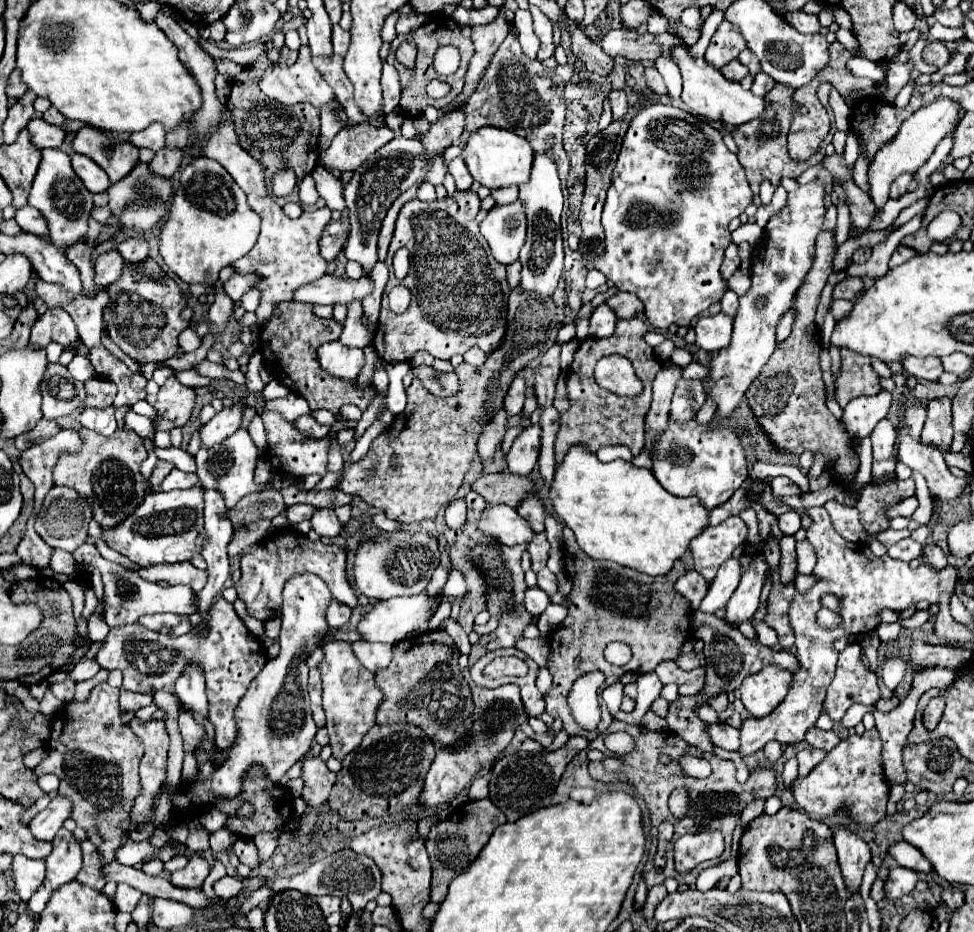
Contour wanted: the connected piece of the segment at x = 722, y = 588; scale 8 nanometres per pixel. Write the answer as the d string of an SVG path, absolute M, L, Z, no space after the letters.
M730 558L720 566L716 578L710 582L706 596L700 602L700 612L714 614L718 608L724 608L734 590L738 588L740 582L740 562L736 558Z

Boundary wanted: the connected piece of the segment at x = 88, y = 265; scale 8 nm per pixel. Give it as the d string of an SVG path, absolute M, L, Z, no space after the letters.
M94 218L88 220L88 234L84 236L84 240L80 240L80 244L76 244L72 250L68 248L68 258L78 266L80 274L82 274L82 284L84 284L84 294L88 298L96 296L96 282L94 282L94 262L92 262L92 254L96 250L96 246L92 246L92 242L96 242L96 234L100 234L100 230L104 230L104 224L96 222Z

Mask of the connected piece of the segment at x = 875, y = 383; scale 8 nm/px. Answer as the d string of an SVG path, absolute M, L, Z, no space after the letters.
M842 350L842 366L836 376L836 402L840 408L844 408L850 400L860 396L876 396L880 386L880 376L874 372L870 358L854 354L850 350Z

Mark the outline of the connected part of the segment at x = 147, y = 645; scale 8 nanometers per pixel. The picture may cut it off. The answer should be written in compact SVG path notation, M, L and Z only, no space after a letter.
M222 596L216 598L212 610L208 612L208 618L200 624L204 626L204 634L200 634L202 630L194 626L184 636L164 636L160 632L144 630L138 626L132 626L132 632L128 632L128 626L112 628L108 638L104 640L102 650L96 654L96 662L108 670L120 668L124 674L124 688L140 694L170 690L176 684L176 678L184 674L184 666L196 662L196 666L202 668L206 678L210 722L216 728L216 746L224 750L232 746L232 742L236 740L236 706L240 698L246 694L250 682L264 668L268 656L260 640L246 628L246 624L234 612L232 604Z

